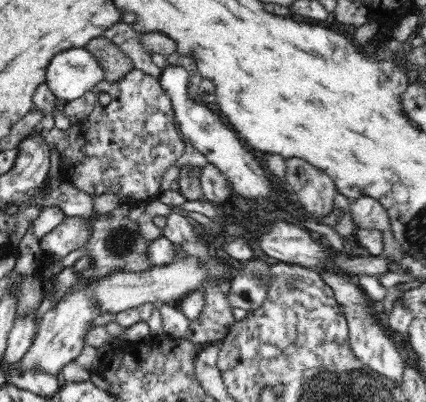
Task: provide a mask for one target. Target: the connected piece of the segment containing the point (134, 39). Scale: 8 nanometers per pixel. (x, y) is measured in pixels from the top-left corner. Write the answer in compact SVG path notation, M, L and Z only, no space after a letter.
M118 22L107 29L104 36L126 53L134 67L144 71L144 73L154 75L156 78L160 74L161 68L151 59L150 52L144 49L141 40L143 34L135 30L130 24Z

